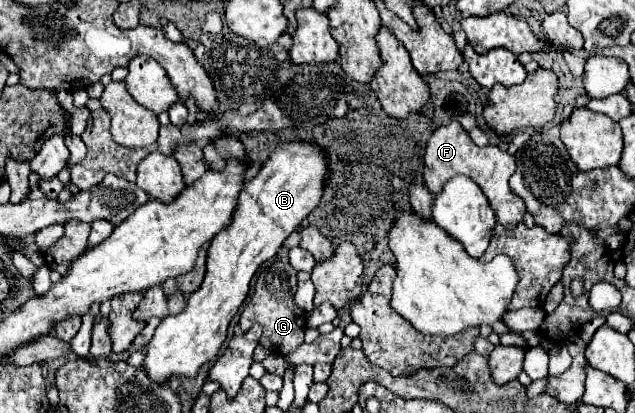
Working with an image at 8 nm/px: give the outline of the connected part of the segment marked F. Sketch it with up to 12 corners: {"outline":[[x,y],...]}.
{"outline":[[460,123],[426,141],[430,193],[470,177],[506,229],[522,223],[524,201],[508,187],[514,157],[478,147]]}

